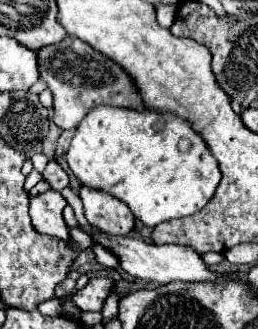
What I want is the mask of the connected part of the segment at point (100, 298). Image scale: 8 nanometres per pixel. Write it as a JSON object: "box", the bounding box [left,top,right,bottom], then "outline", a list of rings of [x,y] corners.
{"box":[73,278,115,312],"outline":[[[91,278],[89,284],[73,296],[73,302],[79,310],[93,310],[101,312],[107,296],[113,292],[115,282],[111,278]]]}

